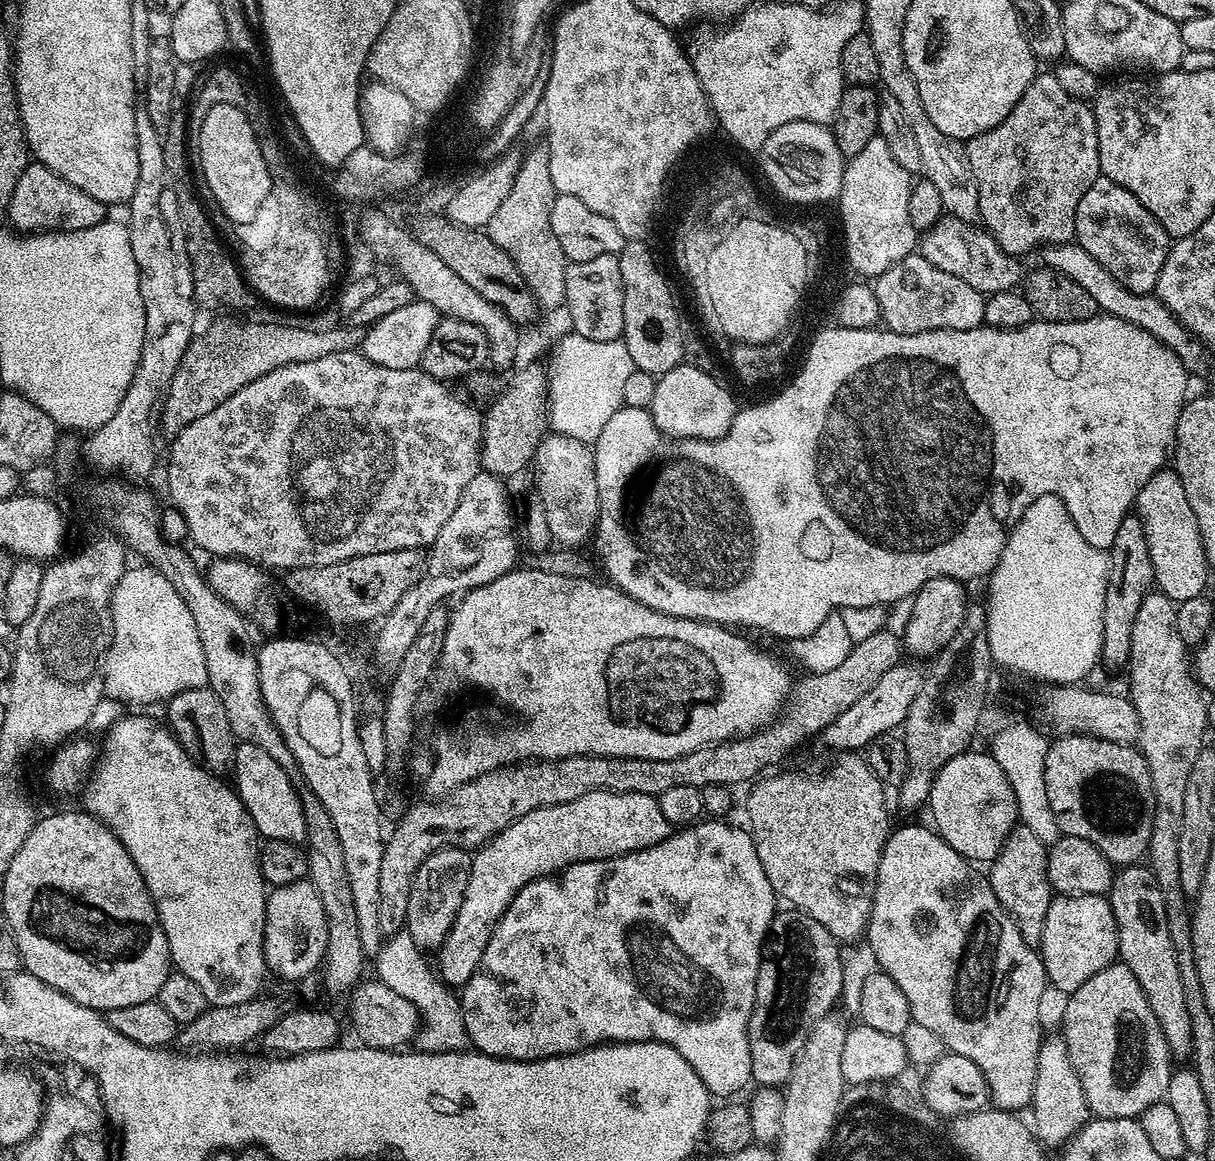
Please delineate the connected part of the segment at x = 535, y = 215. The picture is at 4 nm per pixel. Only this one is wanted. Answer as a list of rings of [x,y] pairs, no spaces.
[[[547,147],[527,149],[523,153],[521,168],[514,178],[510,194],[502,201],[502,206],[490,218],[486,231],[488,237],[518,266],[528,289],[534,294],[541,309],[565,307],[566,270],[570,261],[564,256],[562,245],[554,238],[554,229],[550,227],[550,206],[558,195],[554,182],[550,178],[550,158]]]

